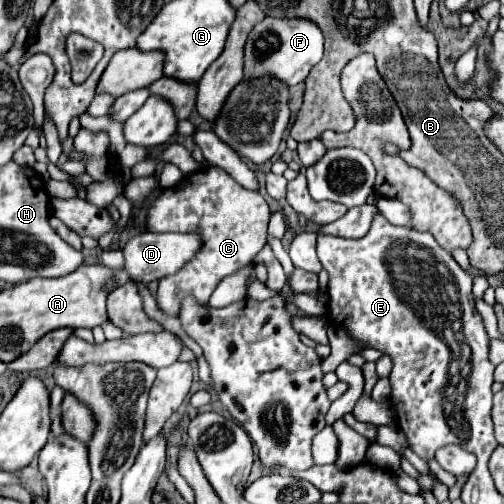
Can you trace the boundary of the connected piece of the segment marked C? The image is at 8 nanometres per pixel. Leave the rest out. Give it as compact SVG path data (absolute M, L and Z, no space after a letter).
M202 168L184 176L176 186L164 188L148 210L150 232L196 232L204 236L202 250L178 274L166 276L158 284L158 308L172 316L180 316L182 296L194 296L198 304L208 304L210 294L222 278L250 266L256 254L266 246L270 208L266 200L242 188L222 168Z

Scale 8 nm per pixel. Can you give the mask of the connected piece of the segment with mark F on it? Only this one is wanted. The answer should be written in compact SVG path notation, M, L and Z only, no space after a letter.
M266 16L262 22L254 26L254 30L248 36L244 48L244 62L246 62L244 78L258 78L270 74L294 86L308 76L314 64L320 62L322 52L324 52L324 36L318 24L314 24L312 20Z

